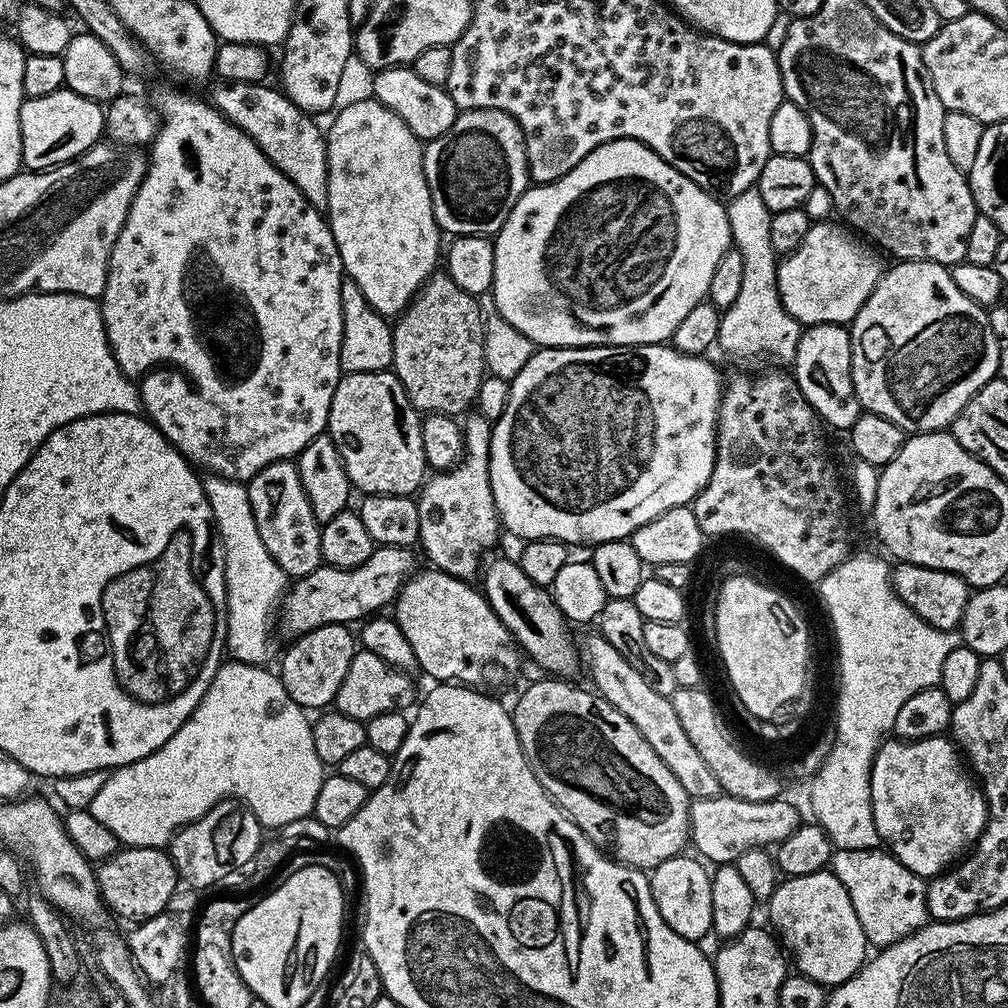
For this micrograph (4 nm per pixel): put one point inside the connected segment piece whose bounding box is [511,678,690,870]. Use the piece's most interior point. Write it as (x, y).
(590, 758)

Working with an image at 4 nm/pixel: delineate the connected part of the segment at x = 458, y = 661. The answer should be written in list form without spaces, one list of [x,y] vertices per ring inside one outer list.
[[[439,570],[417,571],[409,576],[404,588],[394,601],[394,619],[396,625],[406,634],[410,647],[414,650],[414,658],[420,663],[419,671],[433,676],[436,682],[459,682],[465,688],[477,690],[496,690],[508,684],[516,676],[522,661],[522,649],[515,638],[502,626],[502,622],[488,605],[483,591],[469,581],[459,580]]]

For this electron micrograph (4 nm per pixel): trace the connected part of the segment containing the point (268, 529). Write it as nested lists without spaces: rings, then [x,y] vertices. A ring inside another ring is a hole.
[[[279,460],[266,466],[253,480],[247,481],[250,506],[254,510],[254,522],[262,543],[270,550],[270,558],[282,566],[289,578],[299,578],[310,574],[322,564],[321,521],[317,520],[302,490],[300,475],[292,460]]]

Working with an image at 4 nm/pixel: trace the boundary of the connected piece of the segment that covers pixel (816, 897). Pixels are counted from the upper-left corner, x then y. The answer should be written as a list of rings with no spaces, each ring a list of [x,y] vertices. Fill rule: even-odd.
[[[831,870],[781,879],[766,908],[772,919],[771,927],[790,953],[799,975],[825,986],[835,986],[845,984],[864,967],[870,945],[858,914],[854,914],[846,886],[838,882]]]

